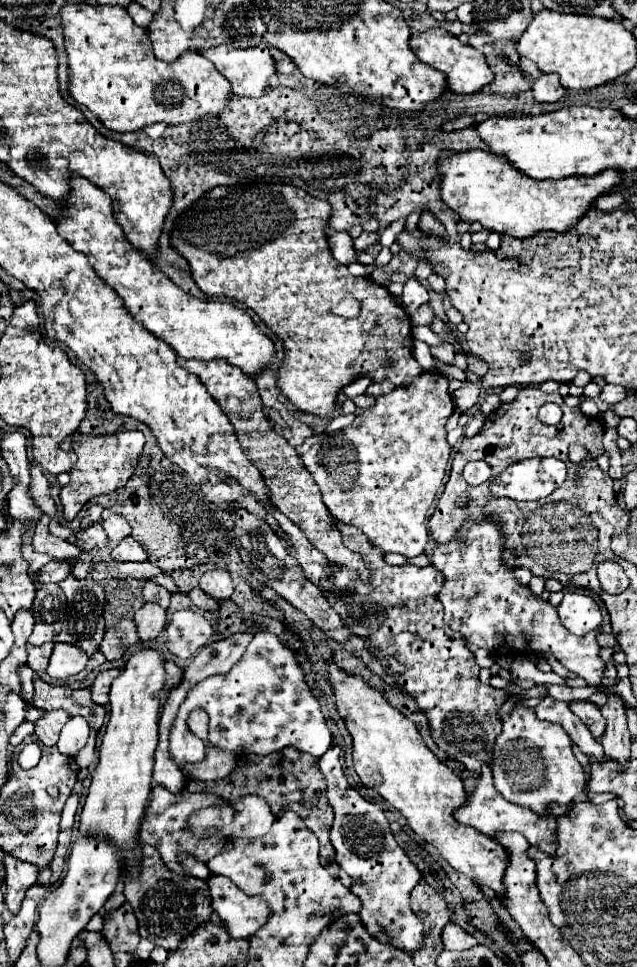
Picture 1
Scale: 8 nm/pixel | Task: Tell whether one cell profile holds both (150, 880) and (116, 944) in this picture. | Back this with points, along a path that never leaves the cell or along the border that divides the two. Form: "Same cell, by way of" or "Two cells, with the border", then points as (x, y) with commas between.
Two cells, with the border (126, 902), (129, 902), (131, 904), (131, 907), (133, 908), (135, 917), (138, 921), (139, 933), (142, 938)

